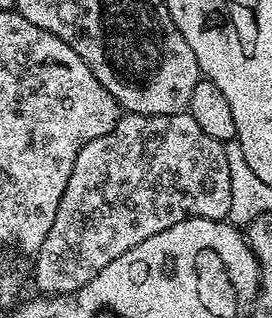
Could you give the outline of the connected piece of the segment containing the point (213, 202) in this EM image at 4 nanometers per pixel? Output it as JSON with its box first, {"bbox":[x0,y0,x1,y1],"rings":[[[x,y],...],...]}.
{"bbox":[33,112,229,295],"rings":[[[124,112],[113,131],[101,135],[101,139],[93,139],[93,143],[85,143],[77,155],[77,163],[73,163],[73,175],[65,183],[57,219],[53,219],[45,243],[41,243],[33,257],[35,285],[39,288],[36,290],[43,295],[77,291],[93,275],[105,271],[113,259],[121,259],[125,251],[137,247],[137,243],[145,243],[145,239],[153,239],[157,231],[165,231],[173,223],[194,217],[225,221],[229,198],[229,159],[225,159],[223,142],[205,135],[190,113],[150,117]]]}

